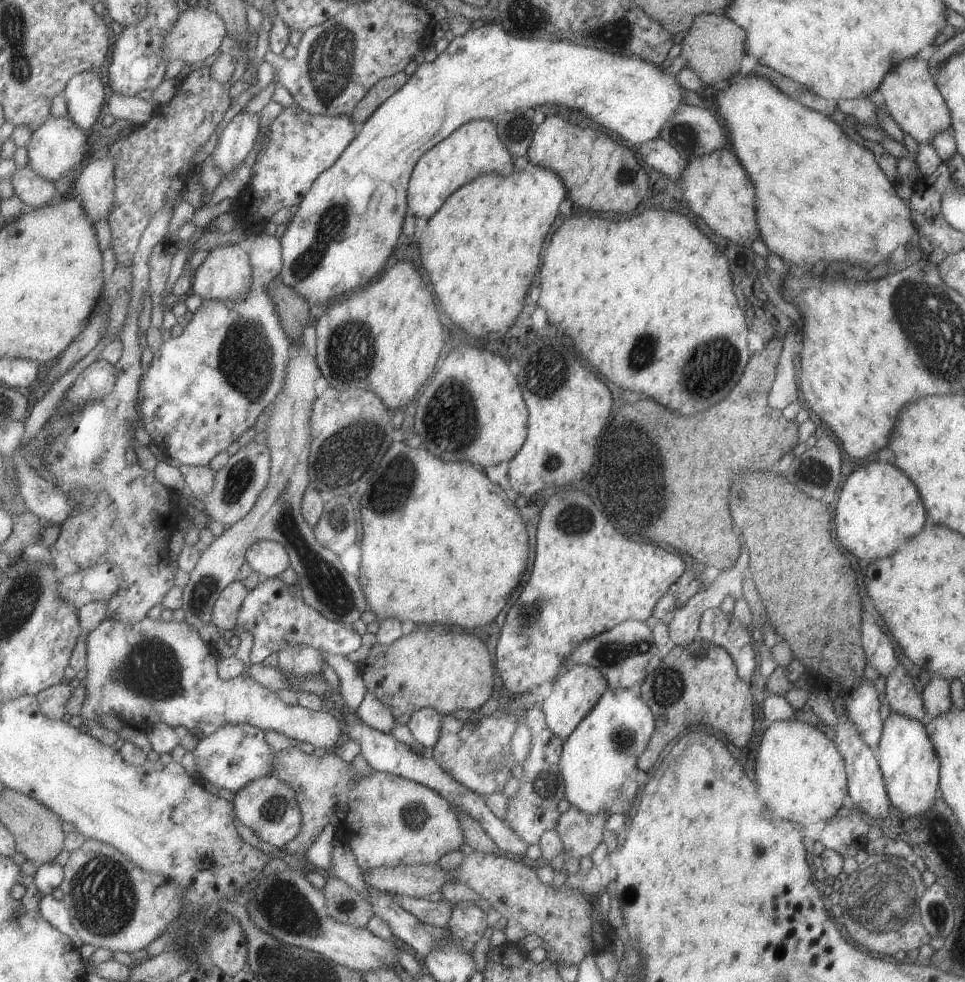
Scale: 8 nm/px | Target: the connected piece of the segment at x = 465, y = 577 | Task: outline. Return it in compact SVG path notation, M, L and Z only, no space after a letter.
M395 442L393 448L387 452L387 456L383 458L377 474L373 476L373 488L367 490L365 498L363 498L363 506L361 506L361 514L363 514L363 530L365 530L365 540L363 540L363 556L361 556L360 567L360 583L363 592L367 596L370 604L370 610L377 617L380 623L388 618L401 618L407 621L407 618L415 620L413 622L418 626L431 626L431 622L439 622L437 628L443 628L443 624L459 624L465 626L465 630L471 631L477 626L485 626L489 622L493 622L503 608L507 606L511 592L515 592L521 582L523 576L527 572L527 564L529 564L529 554L531 554L531 546L529 546L529 534L527 534L527 526L519 514L519 508L515 503L509 500L507 492L489 480L489 476L479 470L477 466L469 464L469 462L445 462L437 456L433 456L431 452L425 452L425 448L411 448L405 442Z

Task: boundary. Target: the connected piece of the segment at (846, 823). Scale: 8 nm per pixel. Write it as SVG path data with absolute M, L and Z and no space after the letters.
M855 810L847 818L830 818L824 826L818 840L825 849L840 854L843 859L854 857L863 849L867 841L867 832L871 821Z

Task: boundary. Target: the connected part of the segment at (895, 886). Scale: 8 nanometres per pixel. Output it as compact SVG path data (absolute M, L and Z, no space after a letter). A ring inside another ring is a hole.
M869 855L857 865L855 872L847 875L847 880L840 888L838 905L841 907L843 928L847 936L855 944L867 948L869 952L881 954L881 956L891 956L899 950L918 949L923 944L927 944L931 936L921 924L917 906L924 890L925 884L921 879L921 873L913 867L911 859L891 855Z

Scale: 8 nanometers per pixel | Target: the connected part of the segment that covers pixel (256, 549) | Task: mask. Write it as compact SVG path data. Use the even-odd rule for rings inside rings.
M259 540L246 551L246 560L253 570L268 578L279 576L292 566L288 549L280 542Z

